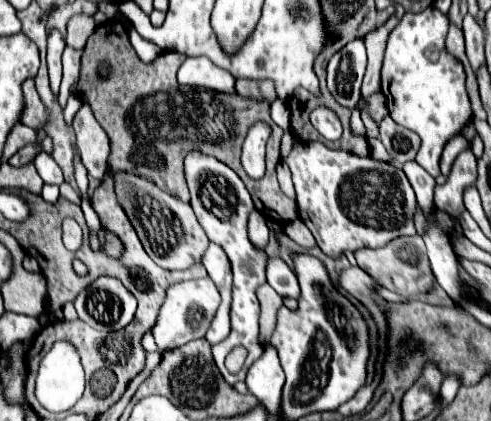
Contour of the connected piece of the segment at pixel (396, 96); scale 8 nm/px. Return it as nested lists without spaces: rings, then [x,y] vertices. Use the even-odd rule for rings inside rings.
[[[434,6],[418,14],[404,14],[398,26],[388,36],[384,62],[380,70],[382,92],[384,92],[384,82],[390,80],[386,84],[390,118],[396,124],[414,130],[420,136],[422,144],[416,162],[422,168],[426,168],[426,172],[432,174],[434,178],[440,174],[438,162],[444,144],[450,140],[450,136],[460,134],[462,128],[472,118],[472,110],[464,86],[466,74],[460,60],[456,60],[446,52],[444,48],[446,34],[448,34],[448,16]]]

